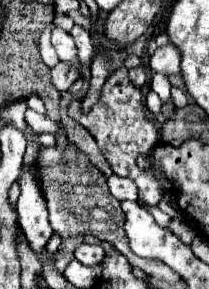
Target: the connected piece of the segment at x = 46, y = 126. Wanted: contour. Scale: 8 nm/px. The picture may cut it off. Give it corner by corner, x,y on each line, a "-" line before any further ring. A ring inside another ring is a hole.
27,110
25,112
25,122
37,132
37,134
43,134
43,132
51,132
51,134
57,134
57,124
53,120
49,120
47,116
41,116
33,110

